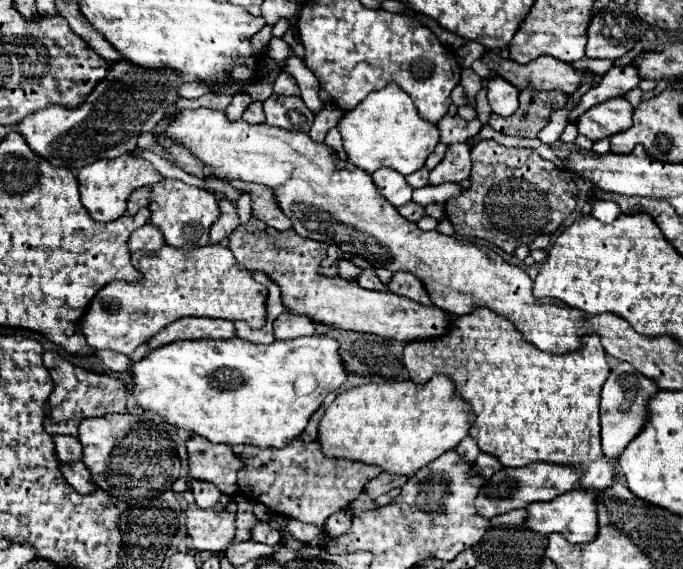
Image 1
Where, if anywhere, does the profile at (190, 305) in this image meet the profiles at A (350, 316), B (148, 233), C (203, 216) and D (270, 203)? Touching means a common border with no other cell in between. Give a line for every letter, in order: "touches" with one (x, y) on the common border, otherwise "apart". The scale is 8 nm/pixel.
A: touches (243, 266)
B: touches (149, 251)
C: touches (186, 247)
D: apart

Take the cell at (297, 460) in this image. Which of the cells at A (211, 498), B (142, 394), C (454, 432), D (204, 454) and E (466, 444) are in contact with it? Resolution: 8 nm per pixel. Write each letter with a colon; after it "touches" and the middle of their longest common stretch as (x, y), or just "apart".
A: apart
B: touches (272, 446)
C: touches (346, 458)
D: touches (238, 472)
E: apart

